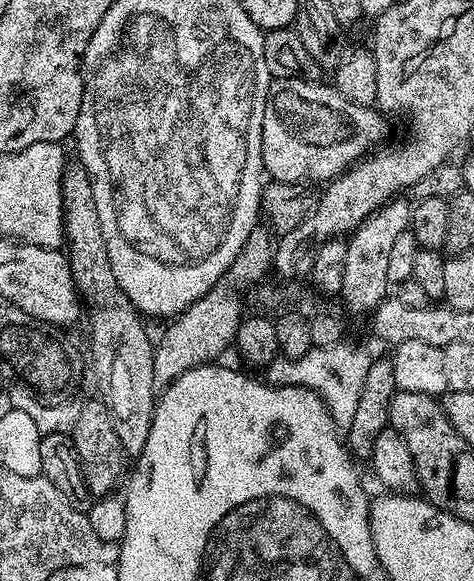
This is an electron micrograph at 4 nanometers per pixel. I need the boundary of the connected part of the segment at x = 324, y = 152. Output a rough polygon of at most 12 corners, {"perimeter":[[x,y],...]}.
{"perimeter":[[332,83],[269,85],[263,162],[278,184],[334,180],[382,113]]}

